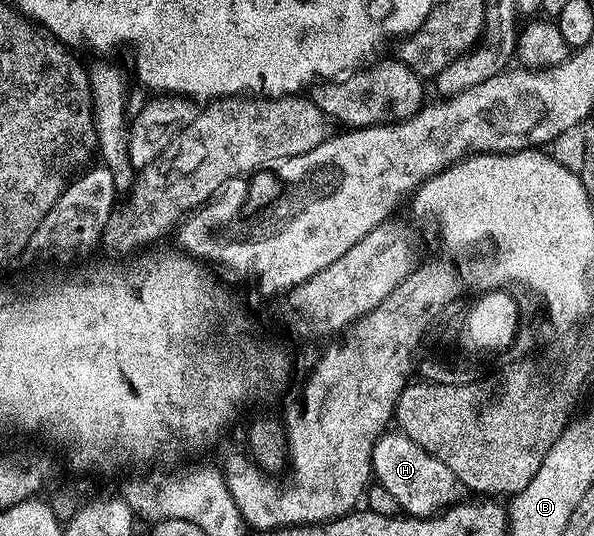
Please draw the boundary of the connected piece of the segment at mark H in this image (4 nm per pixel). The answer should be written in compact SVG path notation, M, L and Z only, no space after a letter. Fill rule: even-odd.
M384 433L375 442L375 448L371 454L371 469L377 483L383 486L391 494L390 502L399 506L400 512L417 519L430 519L432 515L438 515L440 511L454 507L460 502L465 488L462 483L453 477L453 471L425 449L402 433Z

